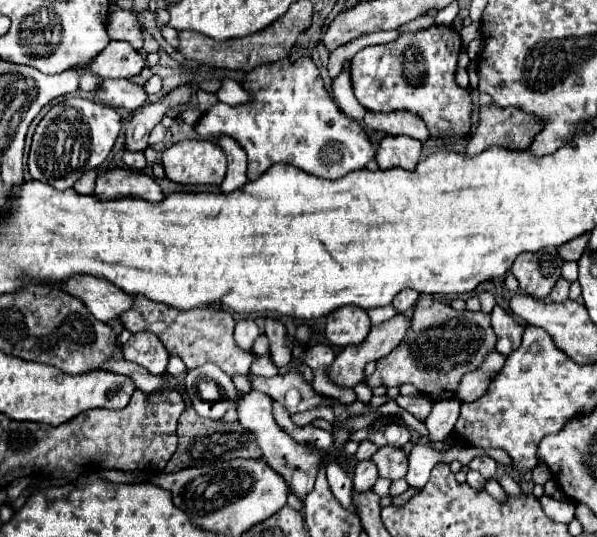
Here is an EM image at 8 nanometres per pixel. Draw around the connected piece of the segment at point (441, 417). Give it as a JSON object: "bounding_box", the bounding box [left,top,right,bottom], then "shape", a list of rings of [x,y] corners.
{"bounding_box":[425,399,461,443],"shape":[[[447,399],[447,401],[437,401],[431,415],[425,419],[425,427],[429,431],[429,443],[441,443],[443,439],[449,437],[449,433],[453,433],[455,421],[459,417],[459,407],[461,401],[459,399]]]}

